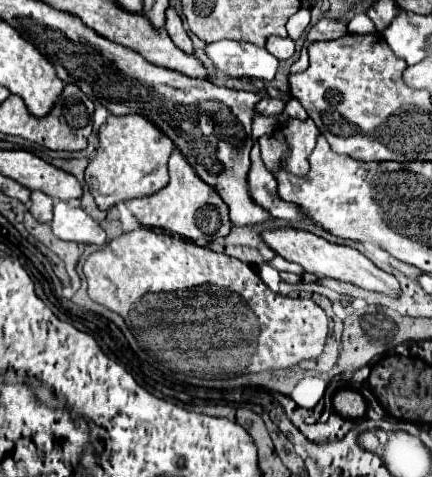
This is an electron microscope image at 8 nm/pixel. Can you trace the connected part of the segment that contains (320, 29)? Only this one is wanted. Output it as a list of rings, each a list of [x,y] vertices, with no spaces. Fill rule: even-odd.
[[[320,20],[318,24],[314,24],[308,32],[308,38],[306,38],[306,46],[310,42],[316,42],[316,40],[336,40],[336,38],[342,38],[346,34],[346,24],[340,22],[340,20]]]

